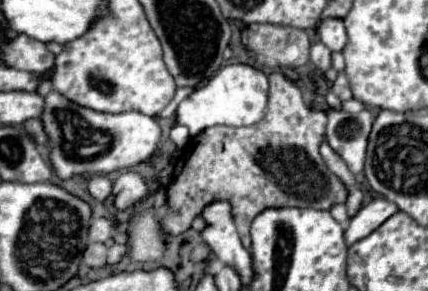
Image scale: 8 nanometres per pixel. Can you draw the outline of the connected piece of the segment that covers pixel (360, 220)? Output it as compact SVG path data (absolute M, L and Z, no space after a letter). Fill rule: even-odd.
M378 196L372 202L368 202L366 206L362 206L358 210L358 214L350 220L344 238L346 244L352 246L354 242L366 238L368 234L372 234L378 226L382 226L382 222L386 222L386 218L394 216L398 212L398 206L394 206L394 202Z

